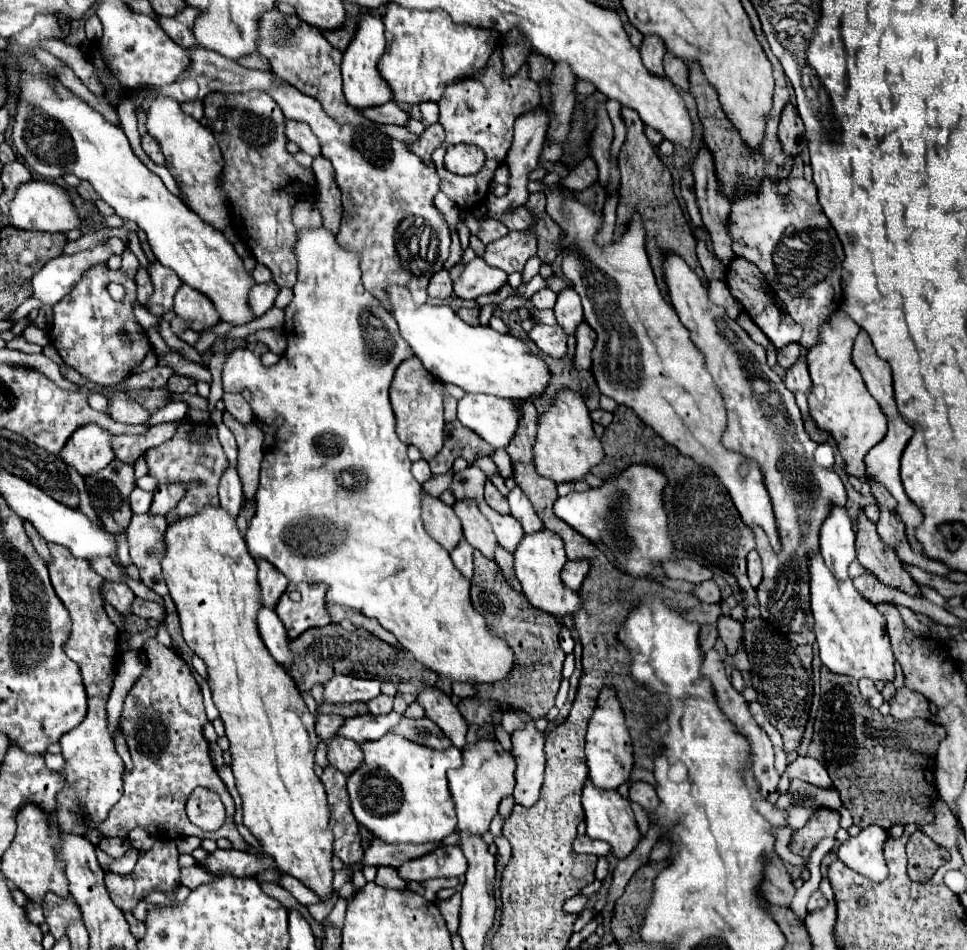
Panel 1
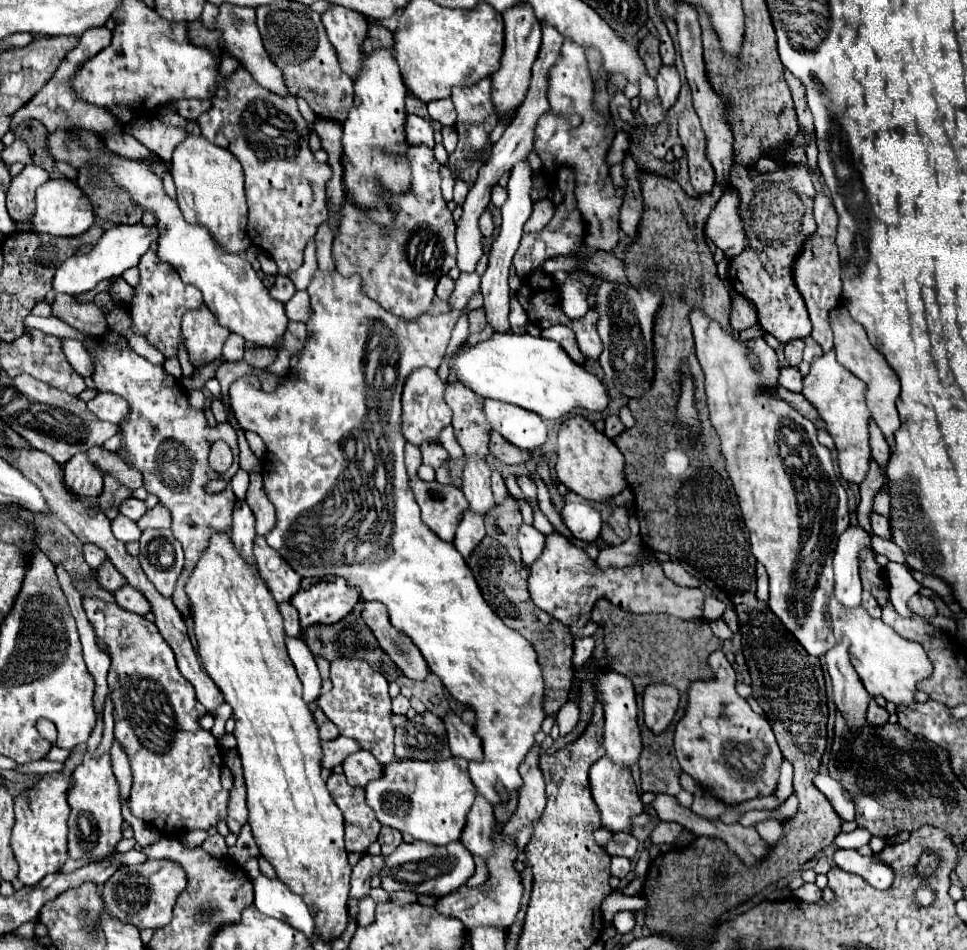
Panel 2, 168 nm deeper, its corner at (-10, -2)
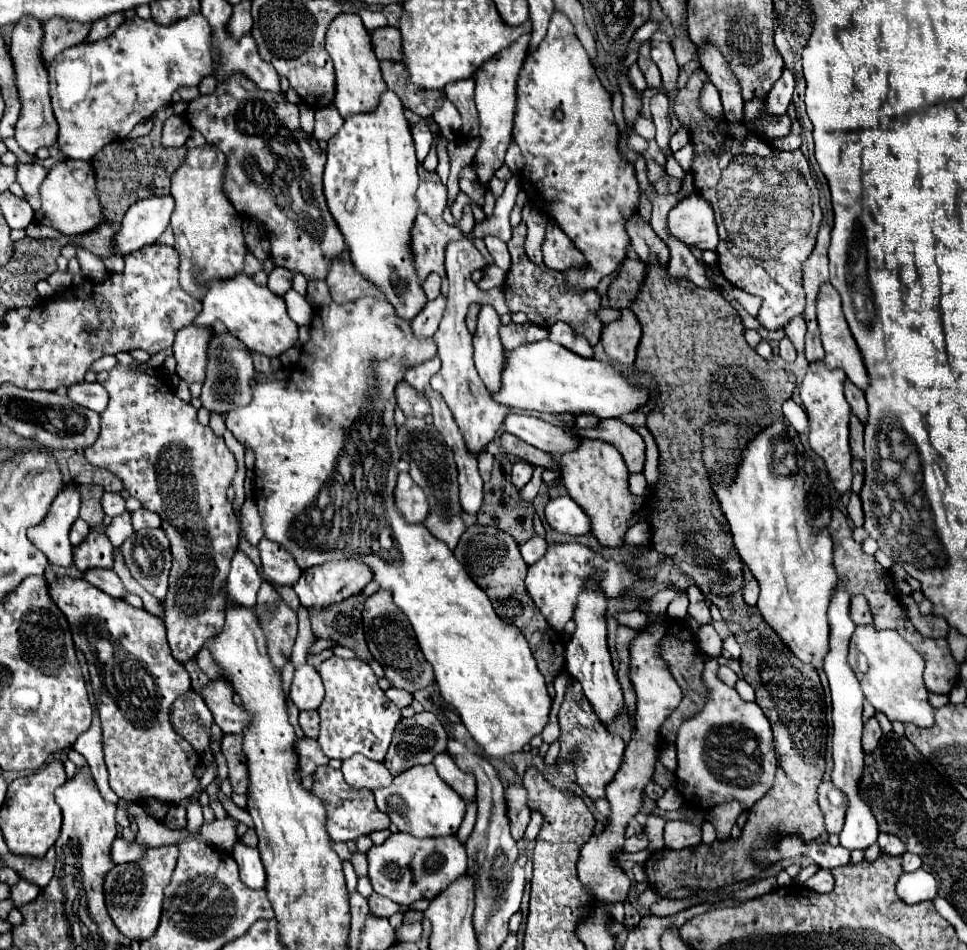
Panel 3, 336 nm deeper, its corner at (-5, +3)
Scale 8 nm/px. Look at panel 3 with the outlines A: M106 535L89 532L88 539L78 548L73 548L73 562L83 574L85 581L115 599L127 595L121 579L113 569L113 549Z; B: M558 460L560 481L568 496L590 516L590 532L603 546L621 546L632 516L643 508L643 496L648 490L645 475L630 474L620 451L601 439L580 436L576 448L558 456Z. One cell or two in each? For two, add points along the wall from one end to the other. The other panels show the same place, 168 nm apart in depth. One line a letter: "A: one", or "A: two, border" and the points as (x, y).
A: two, border (111, 570), (109, 568), (91, 568), (83, 575)
B: two, border (630, 474), (628, 478), (630, 492), (642, 497)

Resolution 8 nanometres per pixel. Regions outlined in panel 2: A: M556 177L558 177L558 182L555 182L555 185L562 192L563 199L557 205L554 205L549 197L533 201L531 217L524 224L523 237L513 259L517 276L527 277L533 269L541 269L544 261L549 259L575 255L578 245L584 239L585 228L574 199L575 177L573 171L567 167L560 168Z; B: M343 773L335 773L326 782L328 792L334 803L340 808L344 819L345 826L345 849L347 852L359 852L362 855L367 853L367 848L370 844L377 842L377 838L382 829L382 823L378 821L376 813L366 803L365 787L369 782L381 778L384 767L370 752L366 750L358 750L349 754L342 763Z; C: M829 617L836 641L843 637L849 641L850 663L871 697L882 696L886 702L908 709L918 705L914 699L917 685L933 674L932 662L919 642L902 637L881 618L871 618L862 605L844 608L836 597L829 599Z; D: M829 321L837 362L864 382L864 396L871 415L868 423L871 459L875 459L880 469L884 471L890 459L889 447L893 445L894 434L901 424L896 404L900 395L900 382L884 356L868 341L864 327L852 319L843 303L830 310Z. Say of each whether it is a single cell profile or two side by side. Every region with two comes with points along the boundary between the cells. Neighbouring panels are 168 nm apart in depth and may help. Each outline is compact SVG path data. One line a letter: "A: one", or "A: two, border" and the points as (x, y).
A: two, border (555, 205), (554, 211), (544, 227), (536, 232), (523, 233)
B: two, border (344, 773), (344, 777), (351, 785), (364, 788)
C: one
D: two, border (871, 419), (881, 429), (889, 446)

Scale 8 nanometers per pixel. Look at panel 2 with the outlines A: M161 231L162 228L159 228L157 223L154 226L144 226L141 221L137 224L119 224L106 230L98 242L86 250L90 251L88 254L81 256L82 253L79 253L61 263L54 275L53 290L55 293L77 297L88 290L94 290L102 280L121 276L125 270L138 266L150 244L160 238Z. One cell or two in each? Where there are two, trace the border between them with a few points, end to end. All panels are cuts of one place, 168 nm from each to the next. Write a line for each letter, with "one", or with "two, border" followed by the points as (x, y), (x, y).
A: one

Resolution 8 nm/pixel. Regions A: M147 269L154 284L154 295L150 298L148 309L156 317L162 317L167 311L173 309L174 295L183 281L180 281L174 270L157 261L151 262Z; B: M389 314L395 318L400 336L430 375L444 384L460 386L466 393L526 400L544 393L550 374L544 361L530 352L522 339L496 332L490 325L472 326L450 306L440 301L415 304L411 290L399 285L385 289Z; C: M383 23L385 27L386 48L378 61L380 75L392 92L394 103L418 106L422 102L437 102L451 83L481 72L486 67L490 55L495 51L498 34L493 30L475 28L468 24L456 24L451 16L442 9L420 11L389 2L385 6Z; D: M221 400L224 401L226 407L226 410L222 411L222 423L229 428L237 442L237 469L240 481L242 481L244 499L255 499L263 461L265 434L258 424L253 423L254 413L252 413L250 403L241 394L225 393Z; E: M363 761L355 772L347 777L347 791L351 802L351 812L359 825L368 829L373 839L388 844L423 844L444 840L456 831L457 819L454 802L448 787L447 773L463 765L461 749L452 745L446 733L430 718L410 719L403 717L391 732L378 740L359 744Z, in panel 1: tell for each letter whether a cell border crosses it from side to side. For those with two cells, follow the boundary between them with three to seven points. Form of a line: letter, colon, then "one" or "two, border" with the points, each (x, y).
A: one
B: one
C: one
D: two, border (226, 410), (239, 421), (252, 421)
E: two, border (390, 732), (398, 733), (434, 749), (440, 750), (452, 747)

